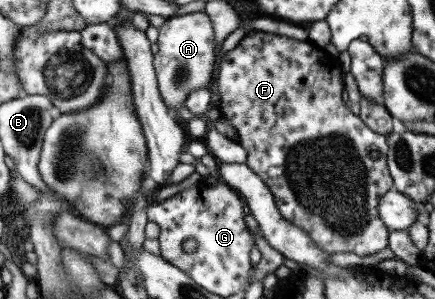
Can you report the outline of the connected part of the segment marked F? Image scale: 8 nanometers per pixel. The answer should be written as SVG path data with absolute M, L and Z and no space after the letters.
M247 30L217 65L219 114L236 129L237 143L246 151L245 165L268 186L282 218L304 231L327 254L354 252L366 257L386 249L389 231L380 222L376 205L393 186L386 166L387 144L385 135L370 130L342 102L346 62L311 42Z

